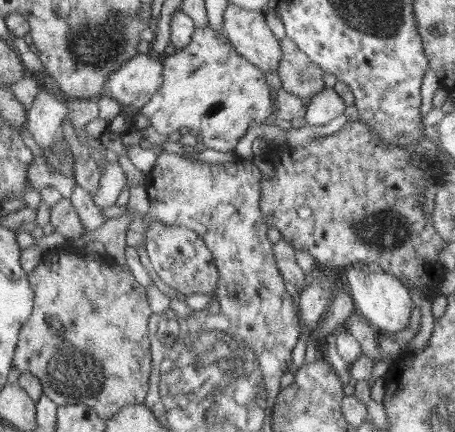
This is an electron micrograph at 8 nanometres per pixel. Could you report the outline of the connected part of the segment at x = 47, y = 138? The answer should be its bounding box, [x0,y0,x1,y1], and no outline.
[27,79,68,151]

